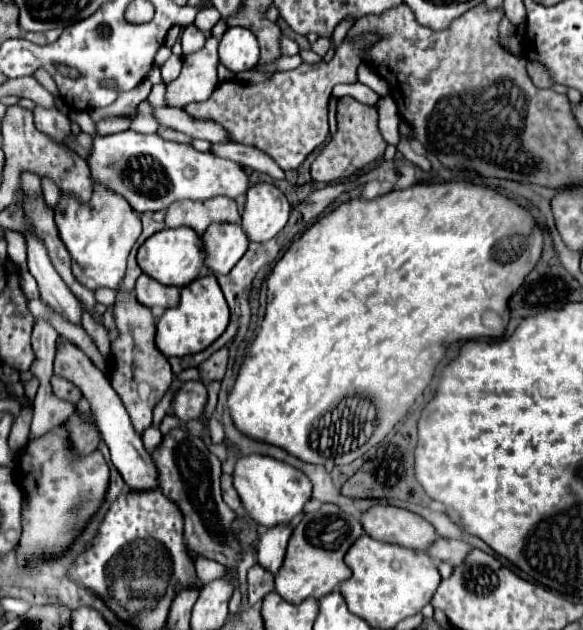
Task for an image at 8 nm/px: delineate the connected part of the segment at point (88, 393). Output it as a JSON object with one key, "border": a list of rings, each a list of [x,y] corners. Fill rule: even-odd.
{"border":[[[65,337],[57,339],[55,375],[65,377],[71,383],[75,383],[81,389],[83,397],[91,403],[91,413],[95,417],[95,425],[97,425],[103,441],[107,443],[107,447],[111,451],[111,461],[117,467],[117,471],[121,473],[121,477],[125,479],[125,485],[129,489],[153,489],[153,487],[157,487],[157,477],[155,477],[157,471],[155,471],[153,459],[145,451],[141,435],[135,433],[135,429],[133,429],[133,425],[129,421],[129,415],[127,415],[119,395],[113,391],[107,375],[101,369],[97,369],[91,363],[91,359],[79,347],[75,347],[69,339],[65,339]]]}

